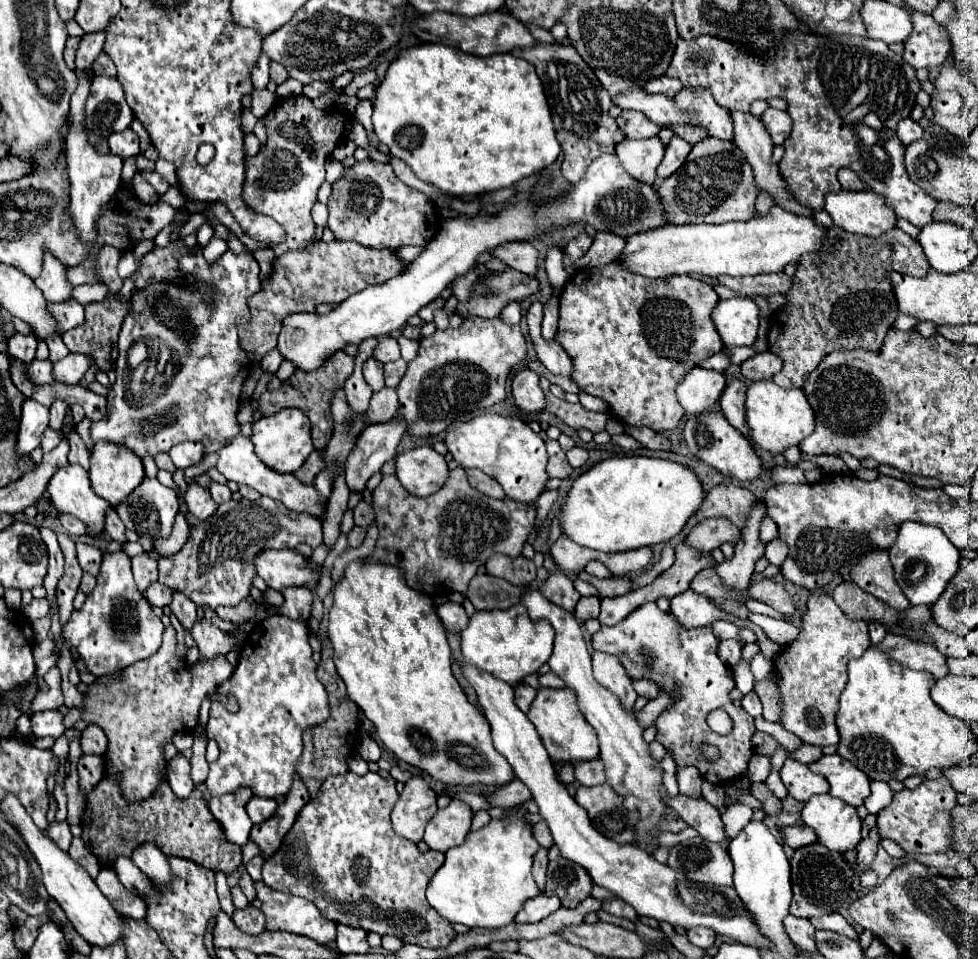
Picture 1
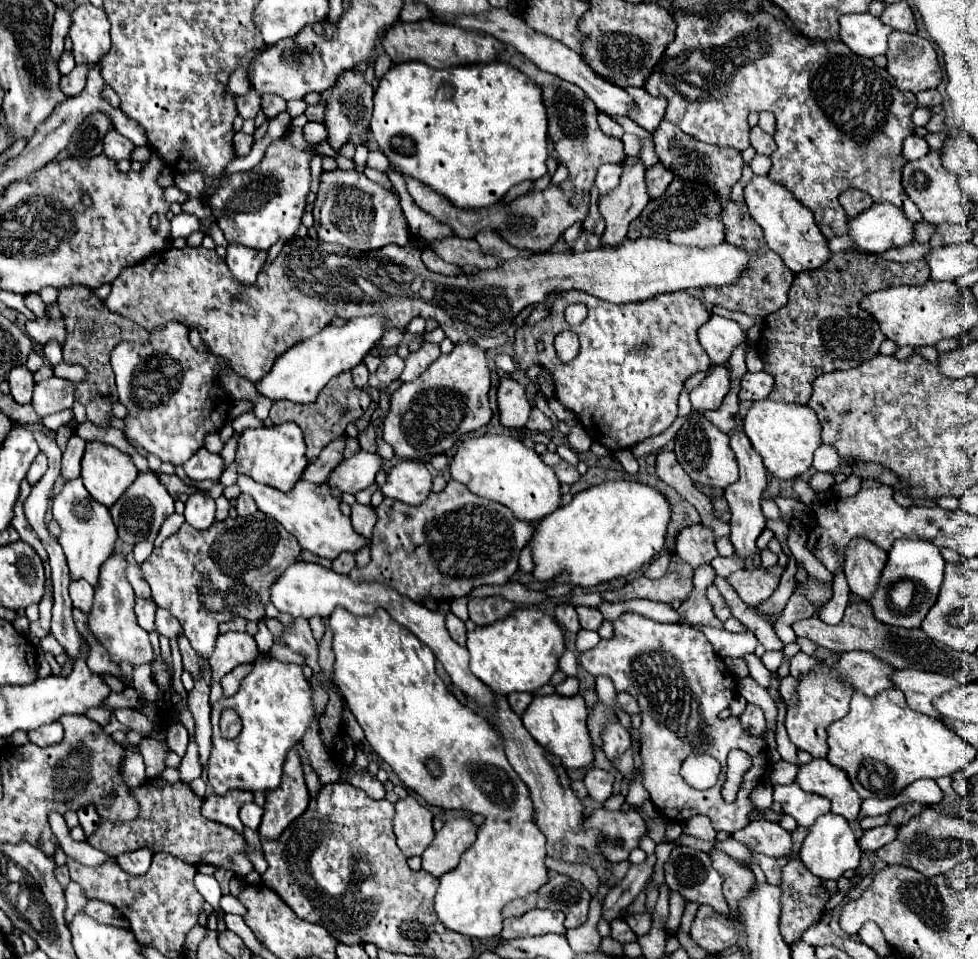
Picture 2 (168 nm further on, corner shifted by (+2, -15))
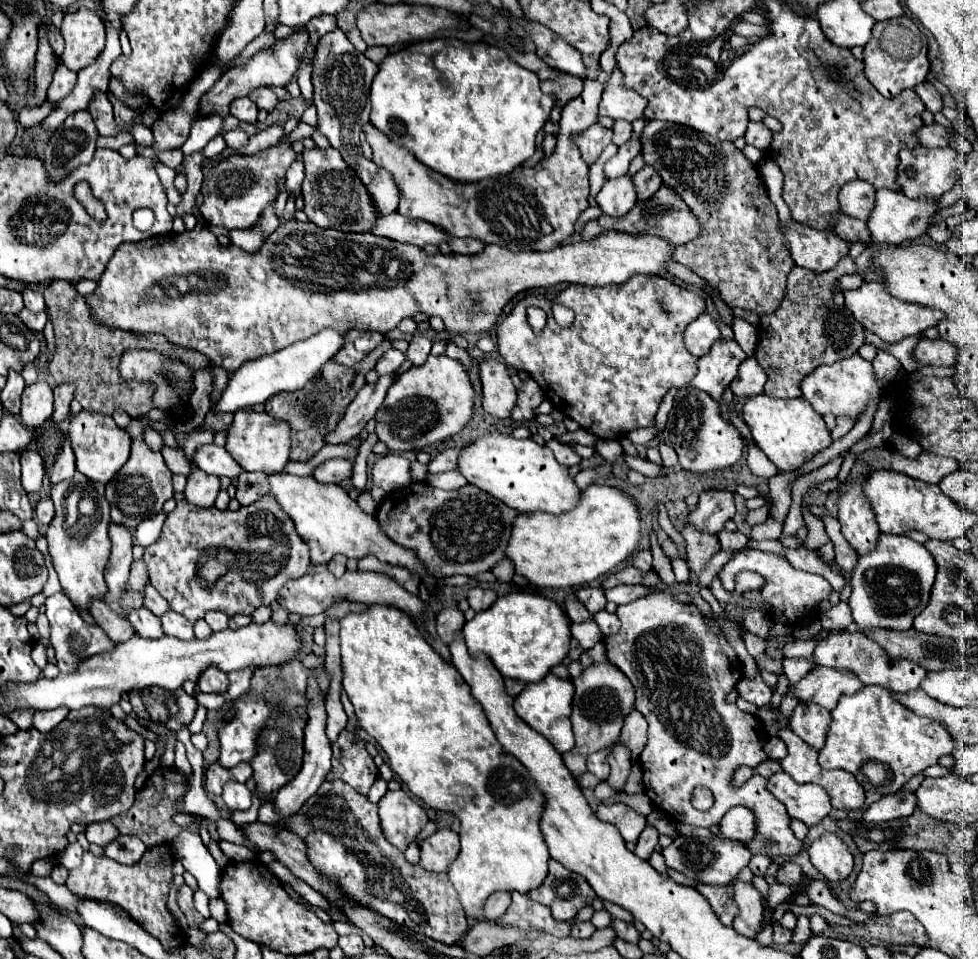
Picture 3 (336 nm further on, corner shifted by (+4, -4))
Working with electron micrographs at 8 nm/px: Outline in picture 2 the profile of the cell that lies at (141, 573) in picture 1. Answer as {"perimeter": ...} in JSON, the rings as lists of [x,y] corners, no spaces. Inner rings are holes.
{"perimeter":[[[136,598],[136,618],[138,618],[138,624],[152,632],[154,630],[154,612],[156,612],[156,604],[148,598]]]}

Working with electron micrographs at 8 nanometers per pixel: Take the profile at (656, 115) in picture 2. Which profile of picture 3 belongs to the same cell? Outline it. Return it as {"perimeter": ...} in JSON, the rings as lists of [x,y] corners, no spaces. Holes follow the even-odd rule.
{"perimeter":[[[614,69],[608,85],[604,87],[602,101],[600,101],[600,115],[612,117],[612,119],[624,119],[628,123],[644,117],[644,107],[648,101],[644,101],[642,95],[638,95],[632,89],[622,87],[622,73]]]}

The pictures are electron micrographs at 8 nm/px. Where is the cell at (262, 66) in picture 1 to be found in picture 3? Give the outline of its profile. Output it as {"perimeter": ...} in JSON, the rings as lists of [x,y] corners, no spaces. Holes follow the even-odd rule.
{"perimeter":[[[240,97],[240,99],[232,101],[232,105],[230,105],[230,115],[234,115],[238,121],[256,123],[258,107],[256,107],[248,97]]]}

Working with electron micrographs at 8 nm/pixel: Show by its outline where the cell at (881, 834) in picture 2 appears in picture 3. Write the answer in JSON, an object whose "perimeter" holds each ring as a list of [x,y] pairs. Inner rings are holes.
{"perimeter":[[[900,789],[894,795],[886,795],[880,801],[872,803],[868,811],[864,813],[866,821],[890,821],[890,819],[902,819],[904,815],[910,817],[916,807],[916,795],[912,791]]]}

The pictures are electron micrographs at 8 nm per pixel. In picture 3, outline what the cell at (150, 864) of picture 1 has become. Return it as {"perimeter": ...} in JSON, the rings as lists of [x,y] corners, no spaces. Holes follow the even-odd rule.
{"perimeter":[[[120,835],[116,841],[108,843],[106,847],[106,855],[122,865],[134,865],[140,861],[140,857],[146,851],[146,845],[138,839],[138,837],[128,837],[128,835]]]}

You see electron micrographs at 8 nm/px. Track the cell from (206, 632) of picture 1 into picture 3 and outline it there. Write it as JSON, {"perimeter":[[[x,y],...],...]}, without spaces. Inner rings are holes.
{"perimeter":[[[264,495],[260,501],[248,507],[240,507],[238,511],[220,511],[214,505],[208,509],[196,509],[194,505],[188,505],[188,501],[178,501],[176,509],[168,513],[162,535],[144,549],[142,559],[148,565],[150,583],[170,603],[170,609],[184,615],[188,621],[198,621],[212,609],[222,611],[228,617],[252,615],[258,607],[270,605],[282,585],[288,579],[302,577],[310,565],[308,545],[296,533],[292,519],[284,513],[284,509],[280,509],[272,495]],[[218,547],[230,549],[234,553],[246,553],[246,573],[240,573],[232,559],[228,561],[218,551]]]}

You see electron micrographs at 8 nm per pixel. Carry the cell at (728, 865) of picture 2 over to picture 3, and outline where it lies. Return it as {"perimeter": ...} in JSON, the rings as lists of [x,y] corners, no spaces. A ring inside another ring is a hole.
{"perimeter":[[[734,881],[734,887],[734,901],[740,909],[738,917],[734,919],[734,929],[744,937],[754,939],[762,927],[762,897],[754,885]]]}

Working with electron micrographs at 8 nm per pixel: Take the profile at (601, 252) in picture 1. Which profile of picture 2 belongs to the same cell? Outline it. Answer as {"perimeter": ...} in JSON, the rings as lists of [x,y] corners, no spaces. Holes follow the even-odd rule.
{"perimeter":[[[638,158],[634,164],[624,166],[620,186],[598,200],[600,212],[606,220],[606,230],[600,236],[602,248],[616,248],[628,232],[628,224],[644,210],[650,202],[646,192],[646,166]]]}

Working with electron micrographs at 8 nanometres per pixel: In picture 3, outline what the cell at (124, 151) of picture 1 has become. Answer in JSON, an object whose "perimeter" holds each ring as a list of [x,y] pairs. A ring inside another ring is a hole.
{"perimeter":[[[96,93],[96,97],[92,97],[92,105],[88,105],[86,111],[92,115],[100,135],[118,135],[118,127],[112,115],[112,103],[108,101],[106,93]]]}

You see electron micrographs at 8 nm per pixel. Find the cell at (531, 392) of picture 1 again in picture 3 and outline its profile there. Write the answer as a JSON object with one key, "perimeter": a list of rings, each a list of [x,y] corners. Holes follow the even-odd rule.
{"perimeter":[[[484,357],[480,361],[480,383],[482,383],[482,409],[494,417],[510,417],[516,405],[516,387],[510,381],[506,365]]]}

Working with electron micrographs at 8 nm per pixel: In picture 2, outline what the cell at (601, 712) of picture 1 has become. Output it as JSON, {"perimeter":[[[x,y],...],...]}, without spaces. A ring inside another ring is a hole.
{"perimeter":[[[564,650],[558,658],[558,670],[564,672],[566,676],[578,676],[578,658],[574,652]]]}

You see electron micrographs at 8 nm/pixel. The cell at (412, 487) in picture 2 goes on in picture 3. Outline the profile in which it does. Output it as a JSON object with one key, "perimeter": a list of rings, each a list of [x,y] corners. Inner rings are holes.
{"perimeter":[[[384,455],[376,459],[372,465],[372,485],[384,489],[384,491],[396,491],[402,487],[408,487],[412,483],[408,473],[410,461],[402,455]]]}

